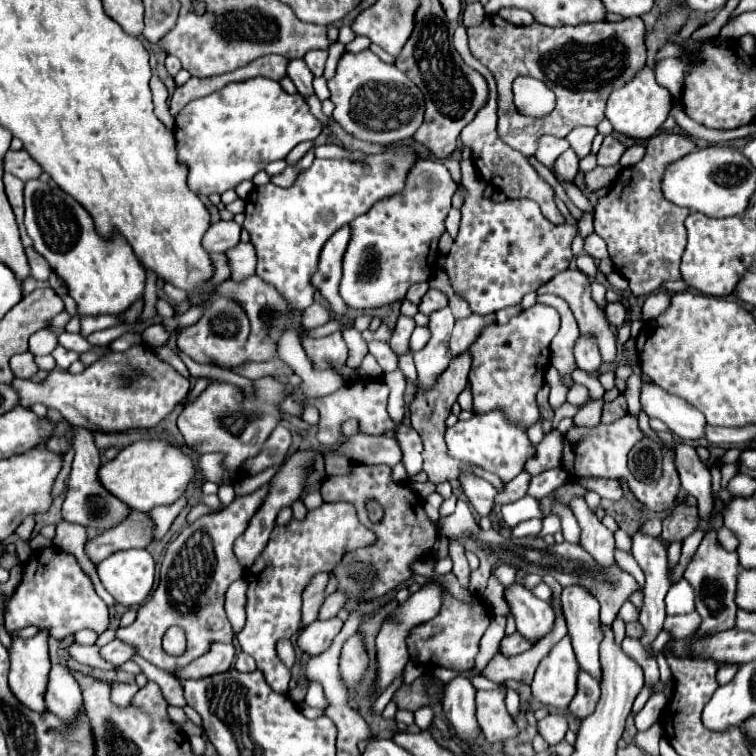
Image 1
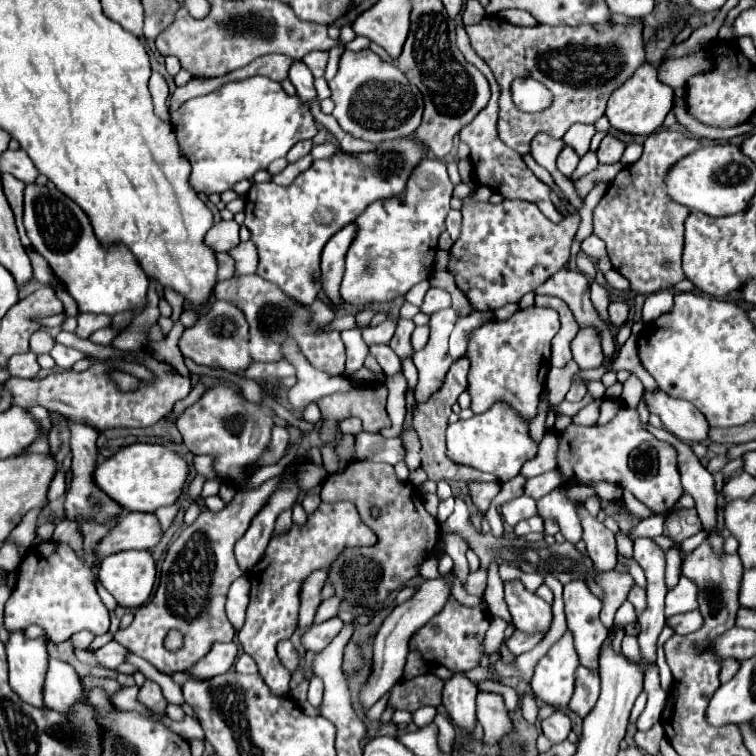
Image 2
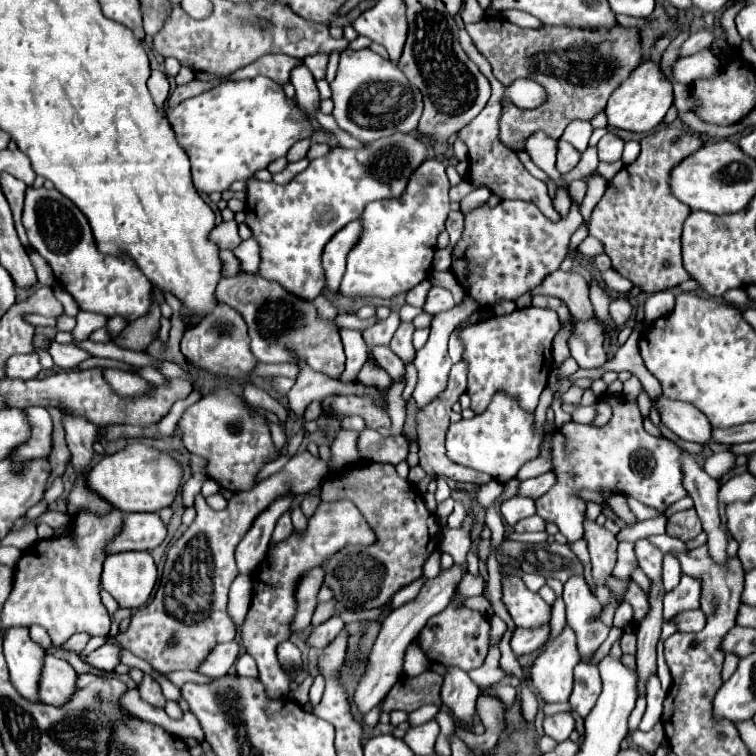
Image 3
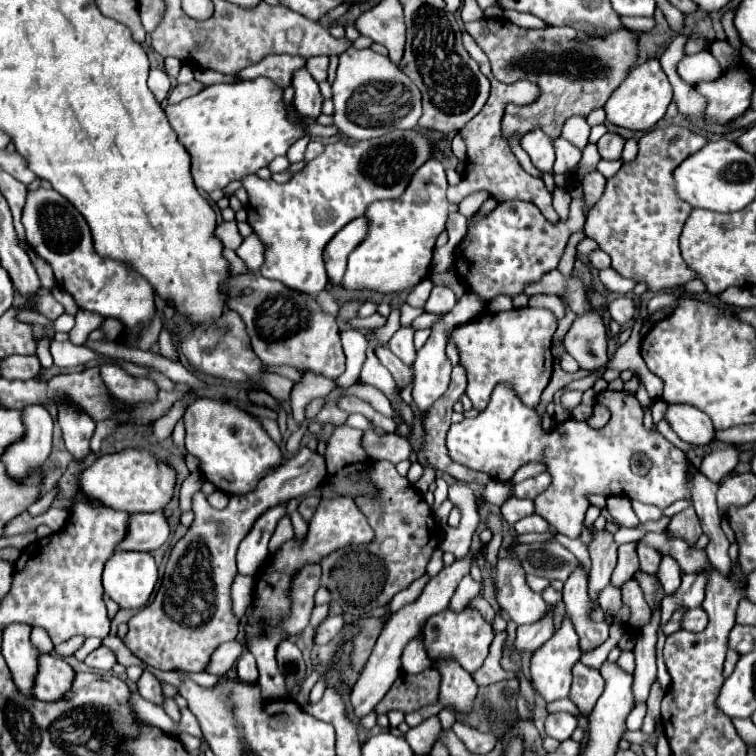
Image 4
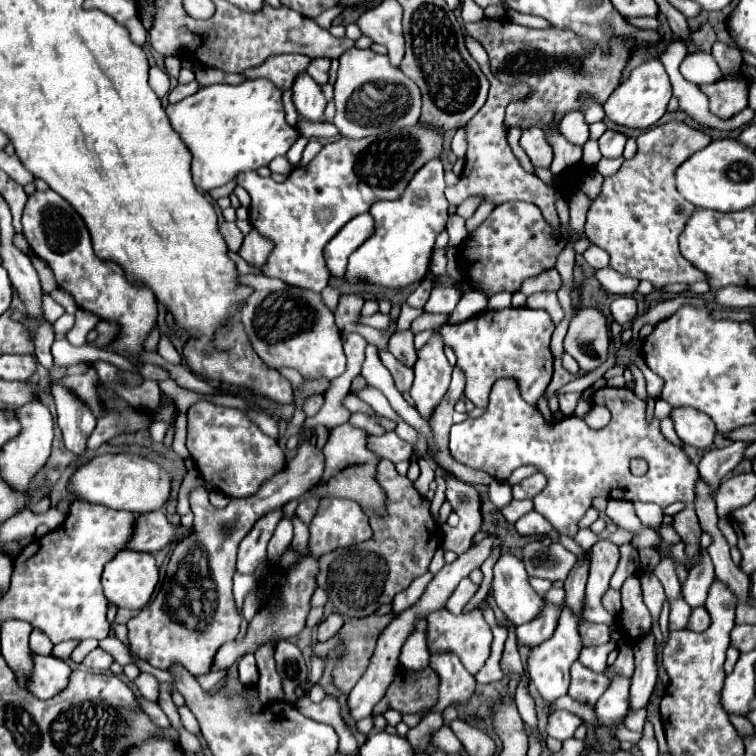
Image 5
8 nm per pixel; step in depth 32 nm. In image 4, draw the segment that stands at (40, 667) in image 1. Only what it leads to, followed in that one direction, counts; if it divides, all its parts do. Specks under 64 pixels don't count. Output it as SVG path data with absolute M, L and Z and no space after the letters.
M24 624L6 626L2 654L10 668L12 680L16 682L16 688L26 696L34 696L32 688L38 674L40 650L30 642L30 628Z

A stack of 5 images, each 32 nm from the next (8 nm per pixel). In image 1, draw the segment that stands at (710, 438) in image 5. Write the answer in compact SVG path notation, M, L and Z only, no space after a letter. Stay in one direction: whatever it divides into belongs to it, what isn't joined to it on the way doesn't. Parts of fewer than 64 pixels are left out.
M642 380L640 404L650 418L662 420L670 428L670 432L674 432L682 440L692 442L704 438L706 420L702 412L696 410L692 404L688 404L684 398L668 394L654 382Z

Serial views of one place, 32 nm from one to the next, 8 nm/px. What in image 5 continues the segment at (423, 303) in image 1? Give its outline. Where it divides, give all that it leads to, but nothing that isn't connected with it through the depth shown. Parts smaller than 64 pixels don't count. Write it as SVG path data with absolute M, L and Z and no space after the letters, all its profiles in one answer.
M436 286L424 306L424 312L442 312L442 314L450 314L456 306L456 302L460 300L460 292L454 288L446 288L446 286Z

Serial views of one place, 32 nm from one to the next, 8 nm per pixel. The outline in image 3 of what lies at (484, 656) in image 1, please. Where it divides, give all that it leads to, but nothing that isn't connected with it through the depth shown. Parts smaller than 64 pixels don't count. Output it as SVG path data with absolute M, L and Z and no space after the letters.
M494 615L490 619L490 643L489 647L492 647L496 643L498 643L503 637L505 631L507 630L506 623L497 615Z

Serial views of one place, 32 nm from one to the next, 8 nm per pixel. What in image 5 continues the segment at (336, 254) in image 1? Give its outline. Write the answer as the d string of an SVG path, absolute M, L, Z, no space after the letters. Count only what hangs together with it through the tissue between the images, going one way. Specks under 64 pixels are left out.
M362 214L362 216L352 218L352 222L348 222L348 226L344 226L344 230L340 230L328 242L328 246L324 248L324 258L334 278L344 276L348 256L368 238L368 234L372 234L372 216Z

